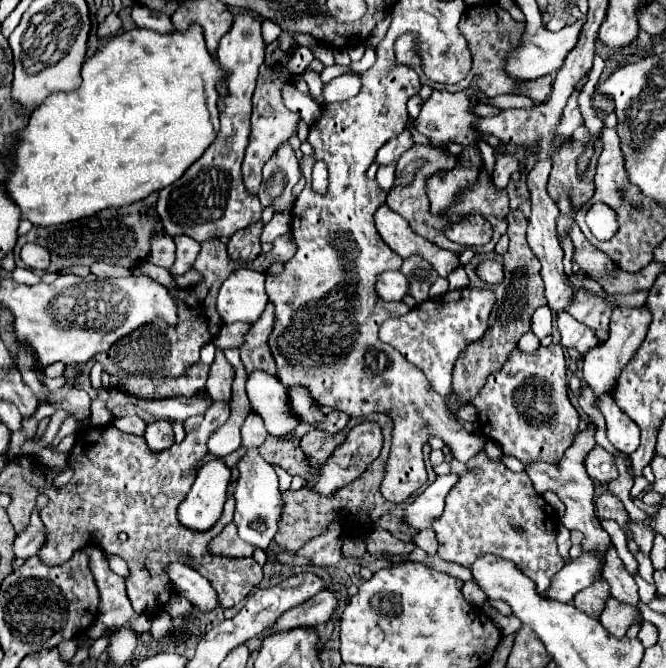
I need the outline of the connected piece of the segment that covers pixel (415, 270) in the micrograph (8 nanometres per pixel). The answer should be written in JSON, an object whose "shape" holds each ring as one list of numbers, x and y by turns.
{"shape":[[410,256,404,260,400,270,404,272,404,276,408,276,410,296,414,296,418,304,428,300,428,290,436,282,434,280,436,272,434,272,432,264,428,264,426,260,420,260,420,256]]}

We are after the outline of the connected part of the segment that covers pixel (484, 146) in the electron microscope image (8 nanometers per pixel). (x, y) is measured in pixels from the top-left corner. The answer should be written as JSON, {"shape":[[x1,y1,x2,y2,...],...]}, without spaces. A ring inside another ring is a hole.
{"shape":[[480,140,480,142,478,142,478,147,482,154,482,158,484,160,484,165,487,169,488,176,492,176,496,162,495,150,483,140]]}

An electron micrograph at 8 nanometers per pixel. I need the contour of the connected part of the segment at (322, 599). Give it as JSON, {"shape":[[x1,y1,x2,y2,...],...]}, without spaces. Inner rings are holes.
{"shape":[[322,590,316,596,312,596,310,600,306,600,304,604,284,612,284,616,280,616,280,620,276,620,276,624,272,626,272,630,288,630,288,628,296,628,296,626,320,626,326,624,334,610,338,608,338,594,334,590]]}

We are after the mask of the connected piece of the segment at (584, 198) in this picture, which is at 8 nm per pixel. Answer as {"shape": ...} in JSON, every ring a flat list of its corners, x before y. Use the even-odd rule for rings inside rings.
{"shape":[[574,140,570,148,562,148,558,156,554,156,554,166,548,180,548,192,552,200,558,200,566,194,572,202,572,216,592,198,595,192,594,175,598,158,602,152,602,140,594,142,594,154,584,174,578,172,578,156,584,154,586,144]]}

